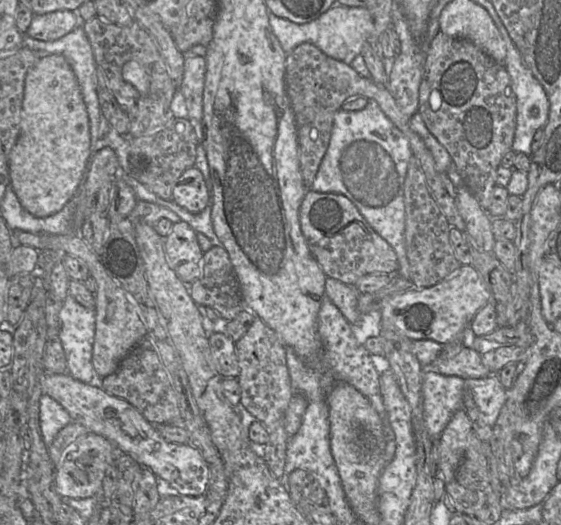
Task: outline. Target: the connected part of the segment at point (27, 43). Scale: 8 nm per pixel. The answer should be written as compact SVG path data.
M83 23L75 27L71 32L66 34L65 36L54 40L54 41L42 41L33 39L30 36L24 35L23 38L23 46L33 51L43 51L48 53L49 55L62 55L70 67L72 68L77 82L81 89L81 94L84 100L84 103L87 108L88 116L89 116L89 126L90 126L90 138L91 138L91 154L98 152L99 149L105 146L109 146L108 136L104 140L98 139L98 129L100 126L101 118L103 117L101 114L98 96L96 92L96 71L97 71L97 63L93 55L91 44L88 40L87 35L83 29Z

